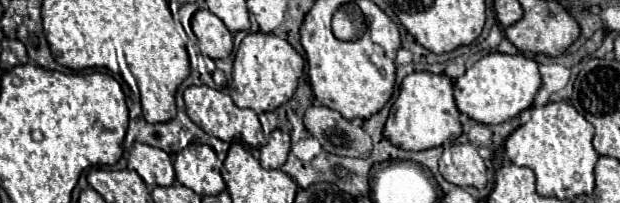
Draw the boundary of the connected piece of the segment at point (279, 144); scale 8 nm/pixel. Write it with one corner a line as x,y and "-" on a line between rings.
275,129
269,135
267,143
261,147
259,161
261,161
261,165
265,169
279,169
287,161
289,151
291,151
291,139
289,139
289,135
279,131
279,129

